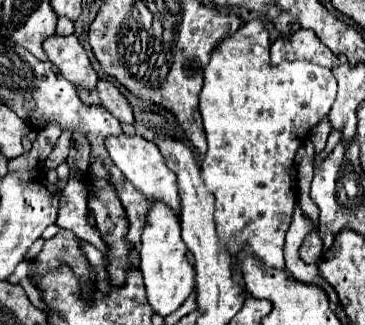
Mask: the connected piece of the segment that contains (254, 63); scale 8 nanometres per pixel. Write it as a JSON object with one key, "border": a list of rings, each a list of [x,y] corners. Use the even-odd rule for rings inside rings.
{"border":[[[249,21],[237,33],[223,39],[211,55],[211,63],[205,69],[205,83],[199,95],[199,111],[203,117],[203,129],[207,135],[207,155],[201,165],[205,187],[215,197],[215,223],[217,235],[223,247],[233,257],[233,281],[245,287],[239,259],[253,255],[265,269],[285,269],[283,243],[291,223],[293,205],[297,197],[295,153],[309,131],[329,113],[335,101],[337,81],[331,69],[319,67],[307,61],[291,61],[271,65],[269,59],[269,33],[261,21]]]}

